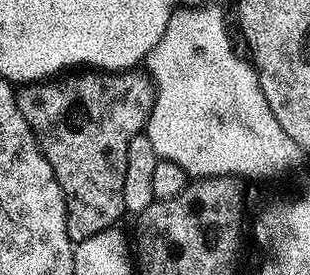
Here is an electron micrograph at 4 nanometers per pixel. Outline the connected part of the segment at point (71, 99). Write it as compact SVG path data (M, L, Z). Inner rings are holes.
M137 68L123 69L121 71L70 71L65 75L55 76L53 79L31 81L23 84L17 90L16 96L20 107L20 115L24 115L28 127L44 155L44 159L48 159L48 163L62 188L64 203L66 204L66 226L68 227L68 235L71 241L77 243L86 240L89 236L96 235L98 232L119 224L117 222L118 216L123 216L124 213L124 167L128 163L128 143L137 133L145 130L146 121L149 119L150 112L154 106L154 90L154 82L149 72L139 71Z

